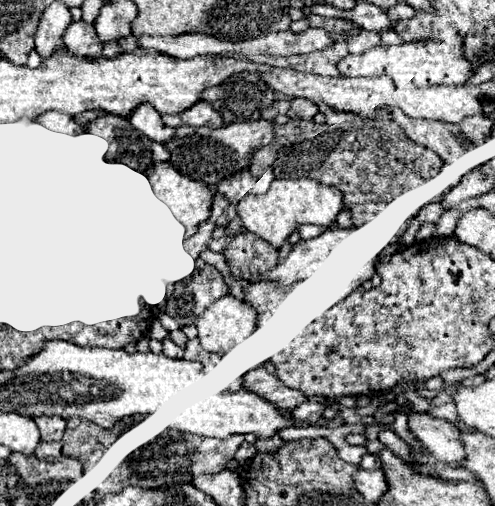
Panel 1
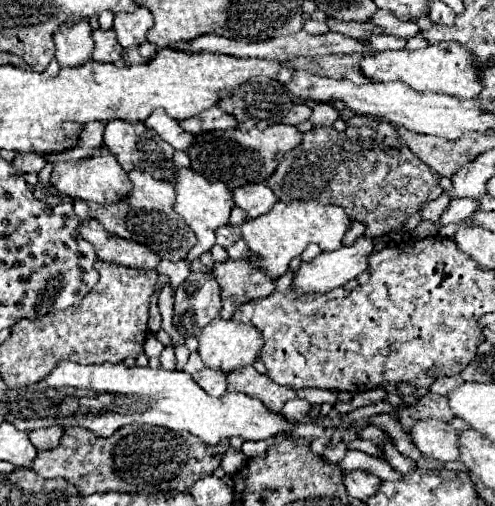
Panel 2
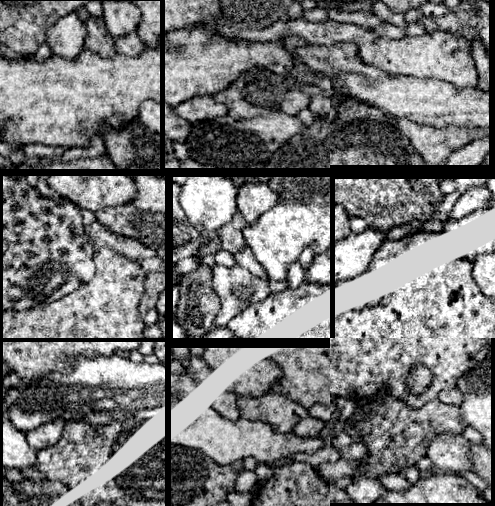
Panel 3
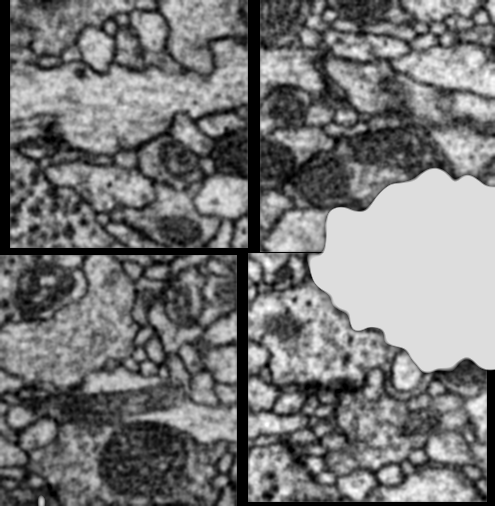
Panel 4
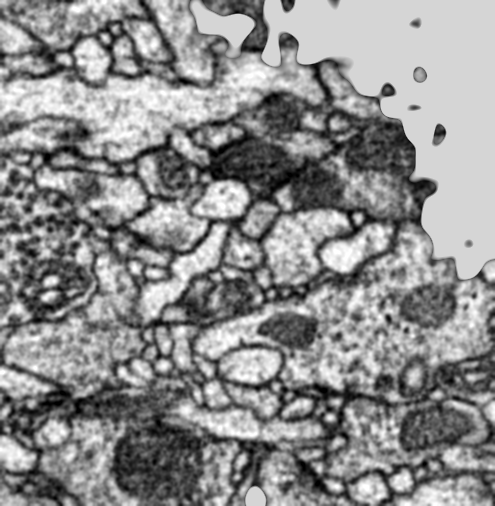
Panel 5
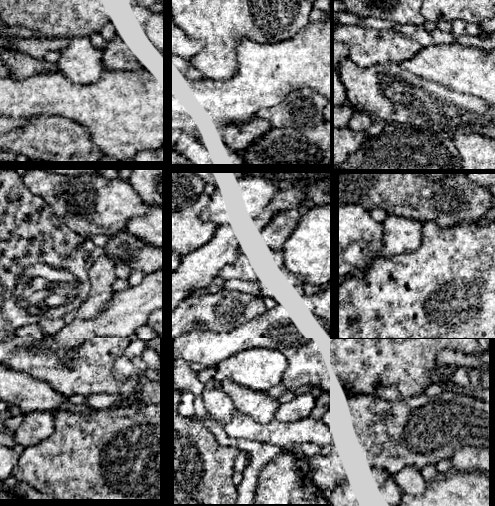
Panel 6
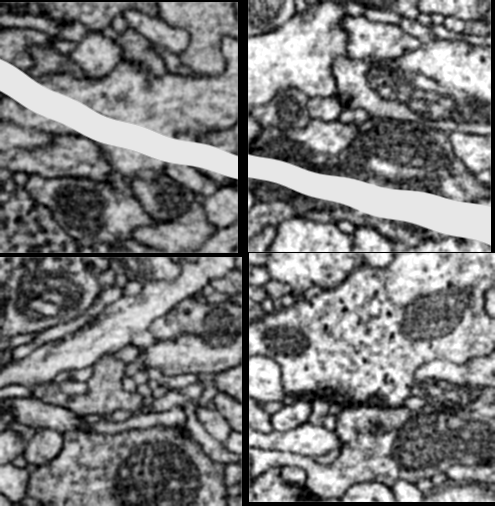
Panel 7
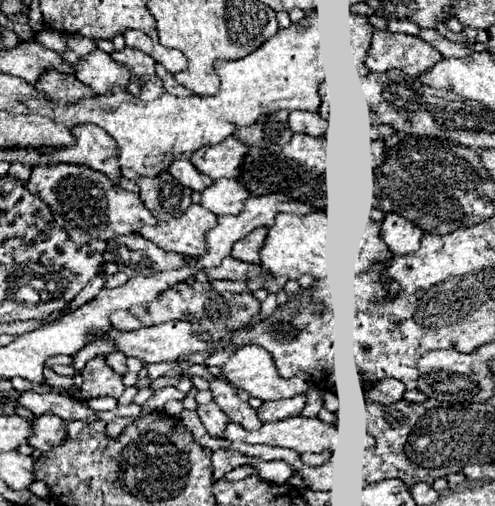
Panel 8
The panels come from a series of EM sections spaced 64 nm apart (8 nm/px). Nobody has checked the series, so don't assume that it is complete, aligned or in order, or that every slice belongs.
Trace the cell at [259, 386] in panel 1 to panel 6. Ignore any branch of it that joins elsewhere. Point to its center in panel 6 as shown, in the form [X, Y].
[254, 403]

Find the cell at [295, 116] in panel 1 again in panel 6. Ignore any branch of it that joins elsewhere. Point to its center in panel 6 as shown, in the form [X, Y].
[359, 122]

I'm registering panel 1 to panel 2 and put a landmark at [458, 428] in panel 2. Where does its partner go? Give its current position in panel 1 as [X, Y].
[476, 436]

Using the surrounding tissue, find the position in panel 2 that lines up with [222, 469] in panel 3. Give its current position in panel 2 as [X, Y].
[210, 449]

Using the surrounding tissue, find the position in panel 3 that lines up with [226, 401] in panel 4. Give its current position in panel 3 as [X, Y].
[249, 419]

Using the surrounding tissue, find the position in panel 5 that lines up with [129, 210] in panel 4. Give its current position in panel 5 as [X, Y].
[120, 216]

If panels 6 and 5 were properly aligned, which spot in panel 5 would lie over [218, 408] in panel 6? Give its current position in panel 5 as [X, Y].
[219, 406]

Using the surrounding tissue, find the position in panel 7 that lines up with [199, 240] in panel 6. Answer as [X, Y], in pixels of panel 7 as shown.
[186, 243]

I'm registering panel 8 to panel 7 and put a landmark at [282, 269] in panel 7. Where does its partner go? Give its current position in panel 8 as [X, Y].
[271, 260]

